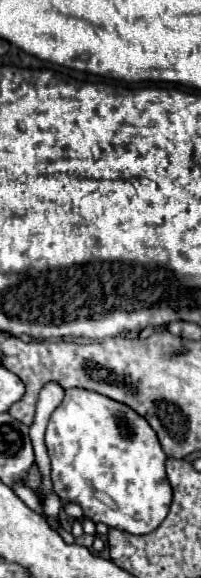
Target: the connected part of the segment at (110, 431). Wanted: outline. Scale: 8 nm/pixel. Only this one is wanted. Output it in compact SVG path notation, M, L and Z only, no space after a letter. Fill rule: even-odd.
M68 388L62 404L52 412L44 442L52 462L54 492L62 502L76 502L92 522L104 522L130 534L148 534L162 524L172 502L172 488L166 478L166 454L150 424L130 406L86 388Z

